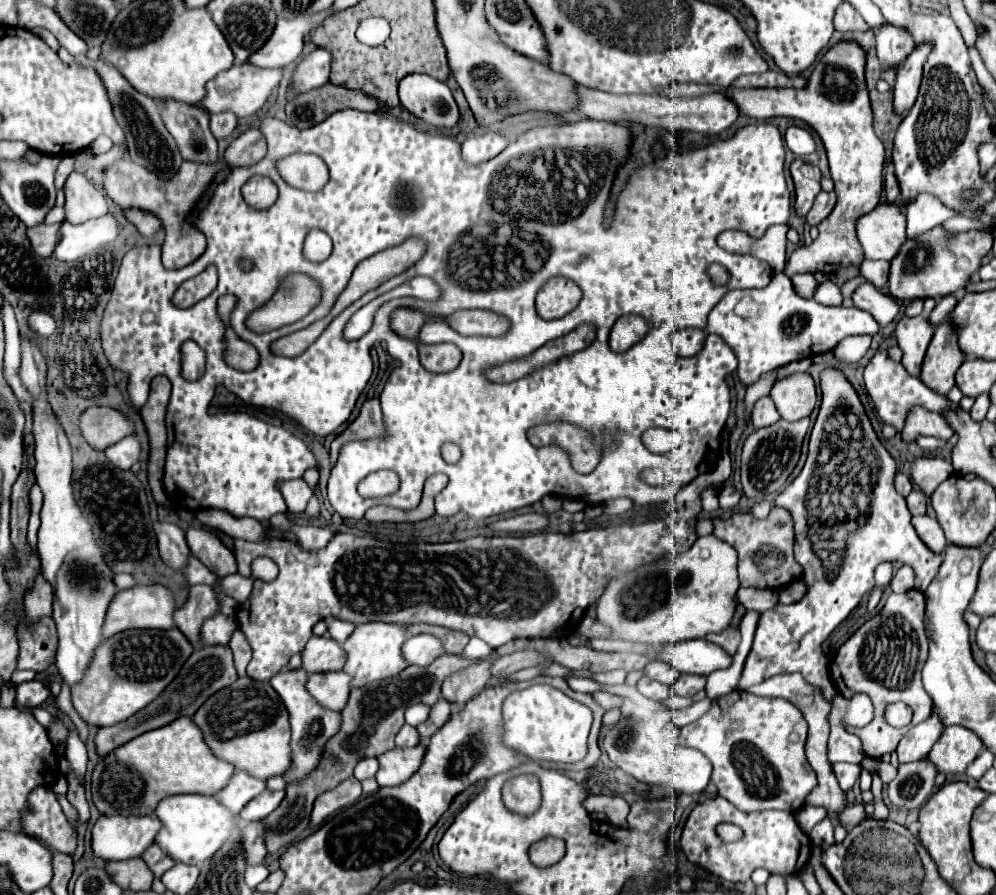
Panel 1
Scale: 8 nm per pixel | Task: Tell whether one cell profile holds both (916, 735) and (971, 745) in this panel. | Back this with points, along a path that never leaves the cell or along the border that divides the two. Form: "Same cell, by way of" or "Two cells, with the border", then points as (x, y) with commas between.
Two cells, with the border (928, 757), (929, 752), (931, 752), (933, 746), (935, 745), (935, 742), (939, 740), (941, 734), (943, 733), (943, 730), (945, 730), (946, 727)

